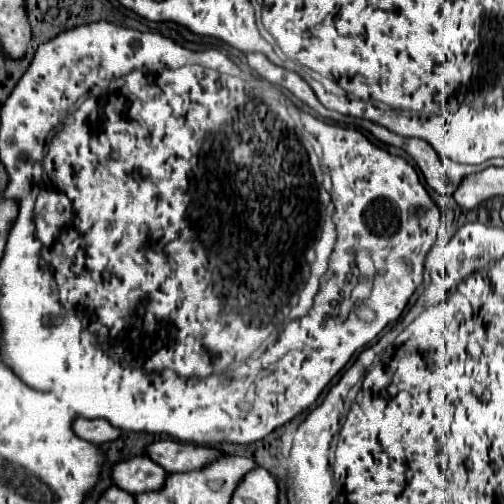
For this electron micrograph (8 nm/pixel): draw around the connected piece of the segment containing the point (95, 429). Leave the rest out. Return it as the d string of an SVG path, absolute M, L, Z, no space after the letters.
M78 418L74 422L74 432L82 440L88 440L88 442L94 442L94 444L118 440L120 434L122 434L118 428L112 428L112 424L108 424L108 420L100 420L100 418L94 418L94 420Z

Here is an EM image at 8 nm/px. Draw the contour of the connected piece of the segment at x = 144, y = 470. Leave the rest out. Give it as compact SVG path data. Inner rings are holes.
M130 458L114 466L114 482L122 490L130 494L140 492L156 492L160 484L164 484L164 476L168 472L160 468L160 464L152 462L150 458Z

